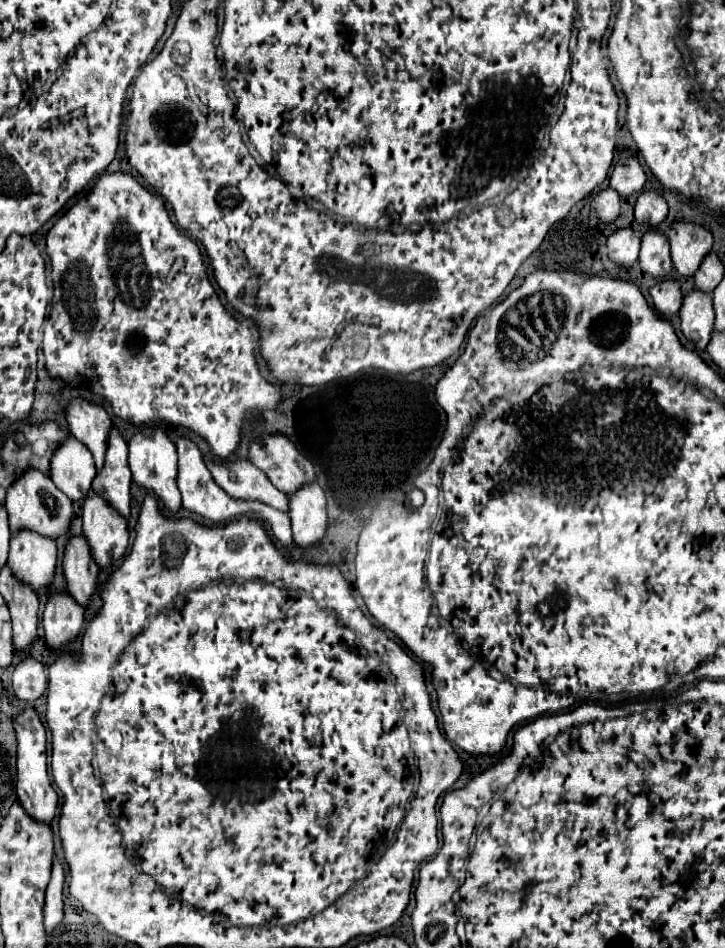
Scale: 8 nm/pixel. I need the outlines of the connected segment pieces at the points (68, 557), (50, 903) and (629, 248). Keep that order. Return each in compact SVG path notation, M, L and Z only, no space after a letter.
M82 534L70 538L64 550L64 576L68 582L68 590L78 604L86 606L90 602L90 596L98 586L98 570L100 568L92 558L86 538Z
M54 858L52 878L50 878L50 884L46 890L46 906L44 906L46 932L52 932L52 928L56 928L56 924L64 916L64 912L62 912L62 884L64 884L64 868L58 862L58 858Z
M620 228L608 236L608 256L622 264L632 266L638 260L640 252L640 232L632 228Z

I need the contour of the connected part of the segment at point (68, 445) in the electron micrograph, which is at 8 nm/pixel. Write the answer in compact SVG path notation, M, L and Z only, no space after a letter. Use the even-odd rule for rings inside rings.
M74 436L64 438L52 452L50 478L74 502L84 498L96 476L94 458L88 448Z

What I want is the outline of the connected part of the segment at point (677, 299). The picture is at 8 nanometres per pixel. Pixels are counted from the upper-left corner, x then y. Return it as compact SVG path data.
M662 280L650 288L650 296L654 302L654 308L670 318L678 314L680 304L682 304L682 292L680 292L680 282L676 280Z

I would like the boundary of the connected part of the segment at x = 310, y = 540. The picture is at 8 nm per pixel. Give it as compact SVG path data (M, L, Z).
M316 482L304 484L288 496L288 508L294 542L304 550L322 542L328 524L324 490Z

